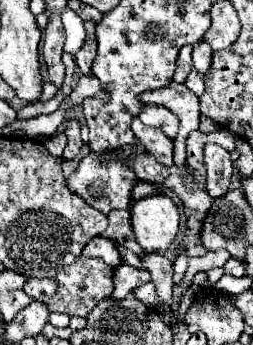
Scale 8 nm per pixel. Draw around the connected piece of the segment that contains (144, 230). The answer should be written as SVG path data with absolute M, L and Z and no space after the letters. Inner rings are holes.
M150 195L132 203L136 241L148 253L164 253L180 233L180 213L166 195Z

